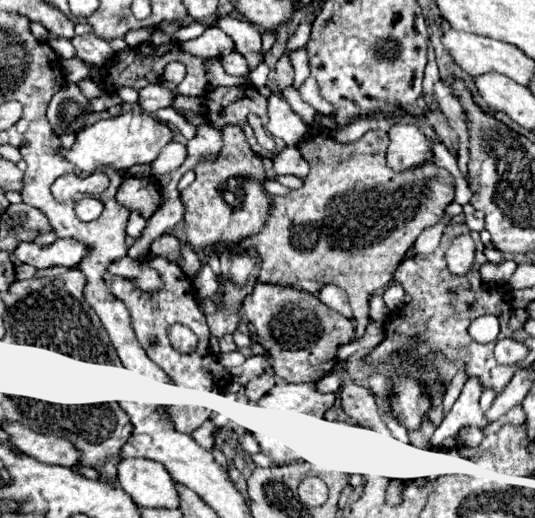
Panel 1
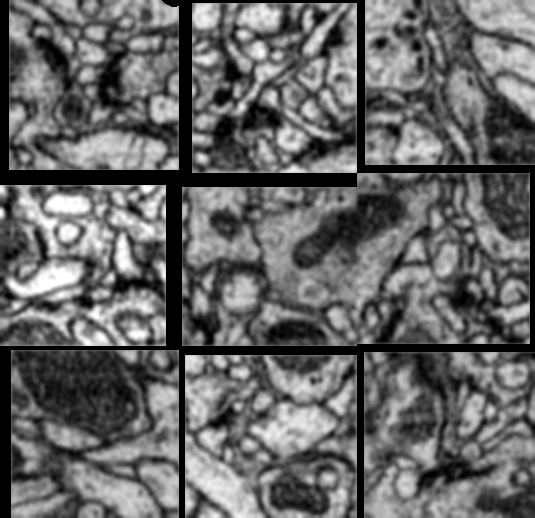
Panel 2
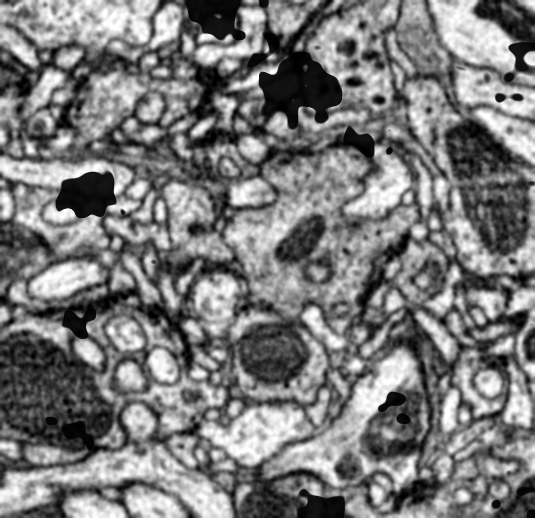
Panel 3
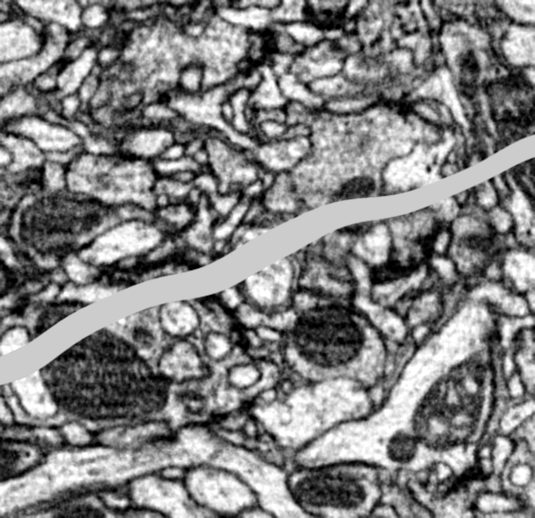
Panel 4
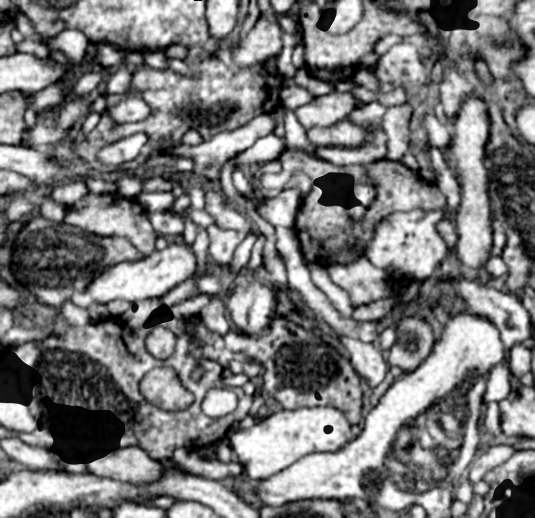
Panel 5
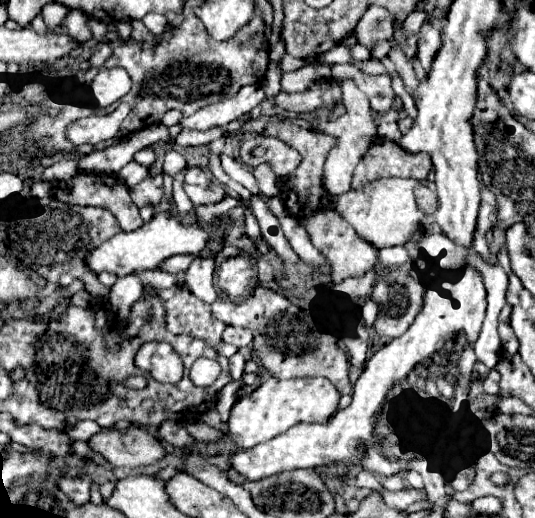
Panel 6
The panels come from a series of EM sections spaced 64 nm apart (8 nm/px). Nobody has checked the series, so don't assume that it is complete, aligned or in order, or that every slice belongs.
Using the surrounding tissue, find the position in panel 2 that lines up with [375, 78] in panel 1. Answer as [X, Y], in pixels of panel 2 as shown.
[381, 76]

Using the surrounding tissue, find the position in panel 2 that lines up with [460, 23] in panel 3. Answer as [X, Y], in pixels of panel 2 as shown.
[493, 0]

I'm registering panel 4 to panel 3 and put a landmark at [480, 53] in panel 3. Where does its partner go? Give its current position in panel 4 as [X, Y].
[519, 5]

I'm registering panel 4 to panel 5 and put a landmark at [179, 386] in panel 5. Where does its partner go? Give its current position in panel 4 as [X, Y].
[200, 359]

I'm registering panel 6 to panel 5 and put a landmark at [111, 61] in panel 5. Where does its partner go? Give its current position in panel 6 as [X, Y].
[89, 36]

